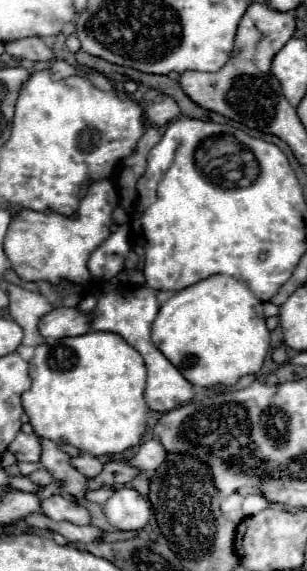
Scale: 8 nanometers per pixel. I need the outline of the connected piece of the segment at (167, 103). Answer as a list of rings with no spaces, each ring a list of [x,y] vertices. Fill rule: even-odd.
[[[167,95],[155,97],[155,99],[149,101],[147,107],[145,107],[145,117],[147,117],[147,121],[149,121],[151,125],[157,125],[157,127],[167,125],[167,123],[169,123],[171,119],[175,119],[177,115],[179,115],[177,103],[175,103],[171,97],[167,97]]]

